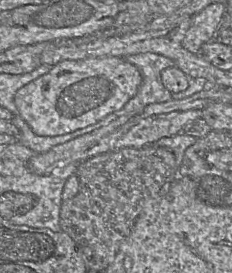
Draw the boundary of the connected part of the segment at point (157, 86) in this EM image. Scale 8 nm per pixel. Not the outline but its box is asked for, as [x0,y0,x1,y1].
[116,53,175,118]

